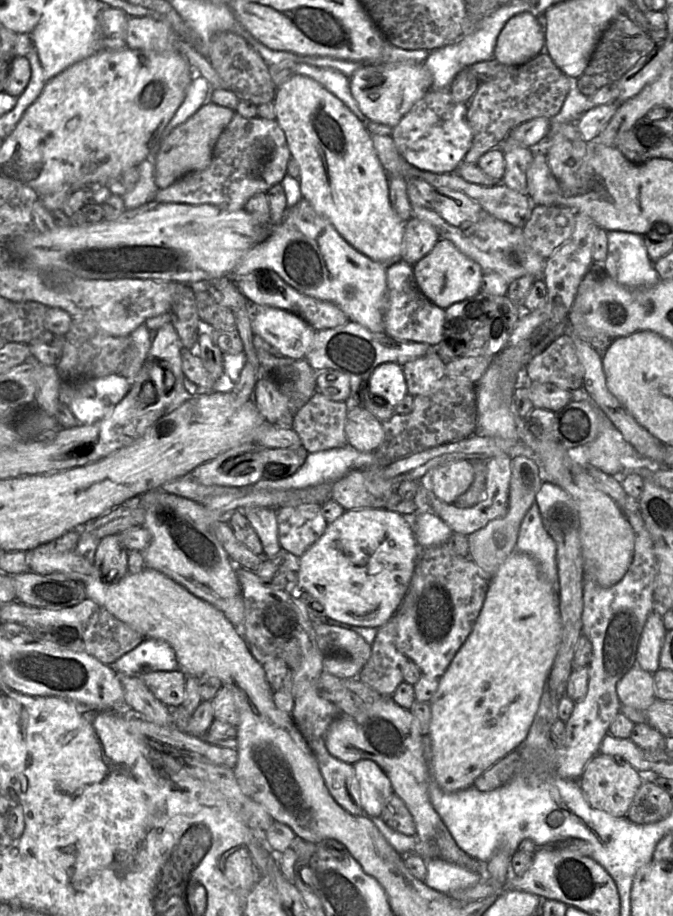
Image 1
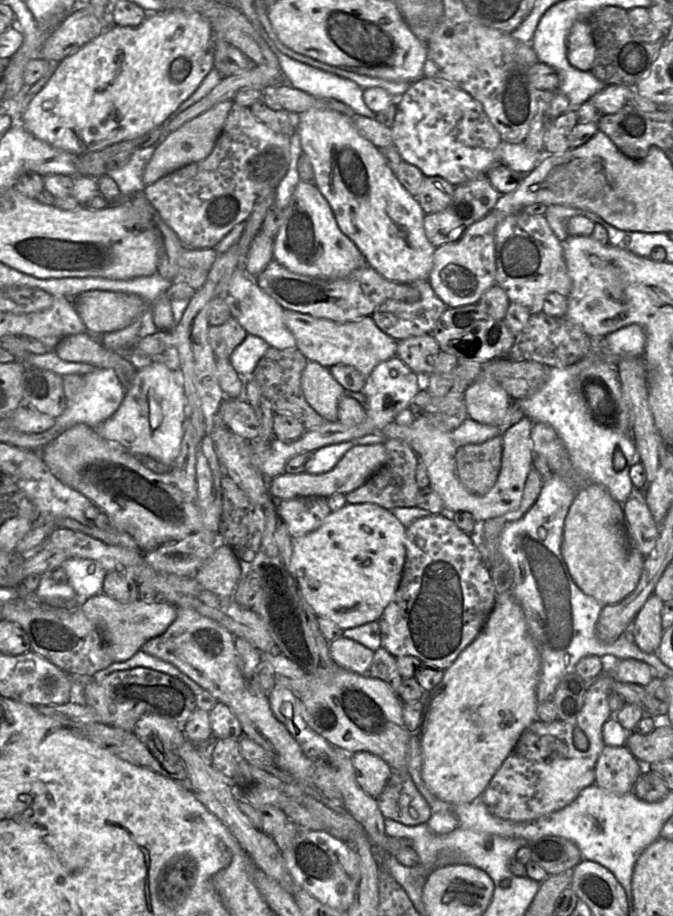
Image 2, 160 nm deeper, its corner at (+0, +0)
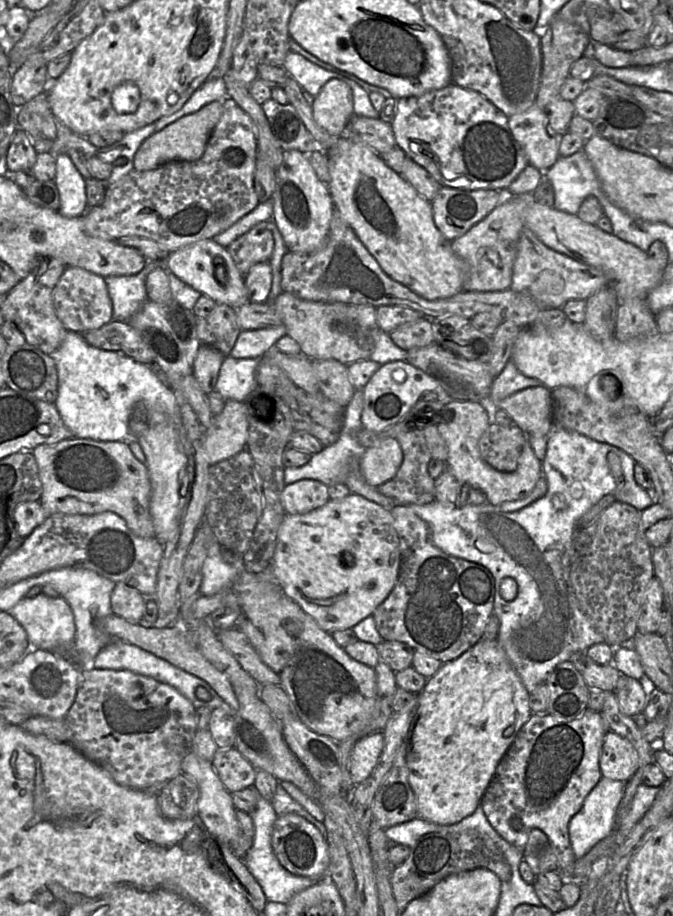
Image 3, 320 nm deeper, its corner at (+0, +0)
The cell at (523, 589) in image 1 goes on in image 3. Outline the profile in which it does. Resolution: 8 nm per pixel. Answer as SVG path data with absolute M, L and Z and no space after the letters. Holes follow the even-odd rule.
M481 639L457 659L442 664L438 672L427 680L425 687L417 695L417 710L405 738L408 781L416 798L419 817L436 824L450 825L471 815L480 804L481 798L493 779L501 759L513 743L518 731L529 720L531 715L529 692L496 639Z

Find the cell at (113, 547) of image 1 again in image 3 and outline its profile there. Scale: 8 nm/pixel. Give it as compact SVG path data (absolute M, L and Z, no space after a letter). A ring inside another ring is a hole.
M115 583L111 594L112 614L139 624L145 615L145 596L123 583Z

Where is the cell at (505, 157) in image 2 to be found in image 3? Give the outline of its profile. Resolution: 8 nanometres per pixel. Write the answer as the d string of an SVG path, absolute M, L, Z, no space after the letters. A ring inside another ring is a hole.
M536 104L523 113L509 118L509 128L525 151L529 165L539 170L550 170L559 154L561 136L549 129L547 114Z

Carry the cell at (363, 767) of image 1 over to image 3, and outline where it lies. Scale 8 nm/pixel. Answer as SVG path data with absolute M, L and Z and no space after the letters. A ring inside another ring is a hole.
M383 732L365 735L353 745L349 759L349 773L355 786L370 776L378 763L383 747Z

